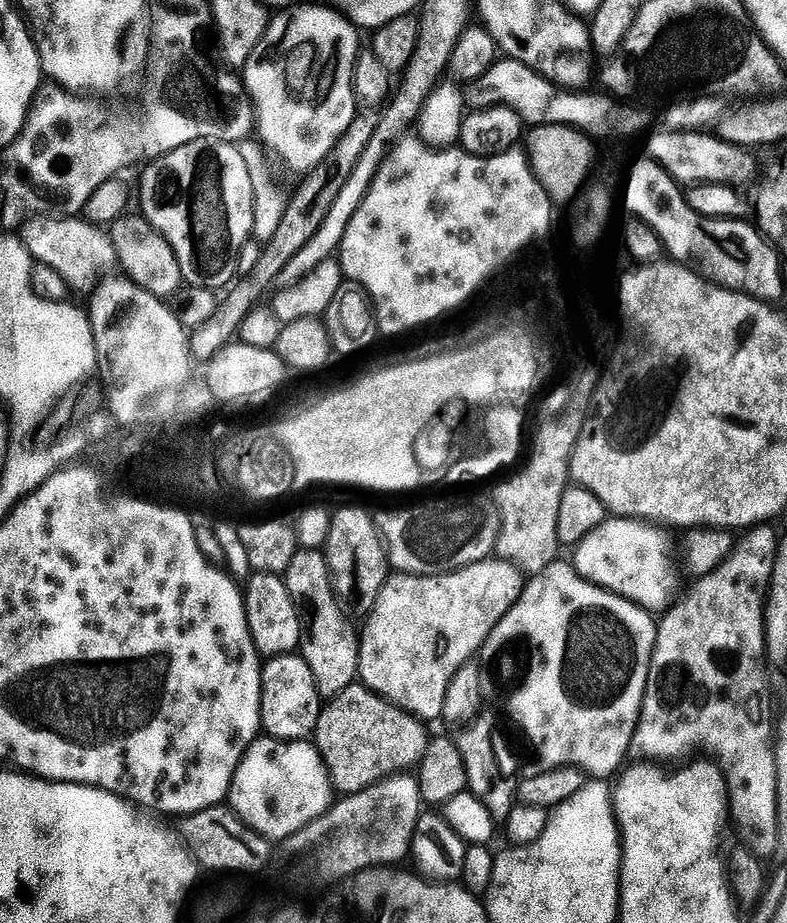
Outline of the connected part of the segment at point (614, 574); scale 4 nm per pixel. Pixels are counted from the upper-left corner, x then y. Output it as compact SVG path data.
M608 518L598 530L590 533L582 543L575 545L576 573L606 588L618 596L637 604L653 614L663 614L676 604L681 595L680 576L676 573L676 560L672 557L672 540L663 527L652 522Z

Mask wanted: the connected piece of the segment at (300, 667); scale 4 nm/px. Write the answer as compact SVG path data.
M303 655L273 656L263 665L260 695L260 727L274 740L307 741L318 726L322 697L314 682L314 670Z

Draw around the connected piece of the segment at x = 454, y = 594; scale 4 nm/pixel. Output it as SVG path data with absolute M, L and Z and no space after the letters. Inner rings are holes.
M501 558L479 560L476 564L459 568L456 572L446 572L442 576L389 575L387 582L384 583L382 590L378 594L378 598L371 605L370 611L372 613L368 616L368 625L362 628L359 683L366 685L370 691L377 692L380 696L387 696L392 703L399 705L400 708L407 709L412 715L419 716L425 722L431 722L431 720L439 721L442 717L442 706L446 702L446 690L450 686L454 674L458 674L458 670L462 670L462 666L475 657L472 655L476 651L479 653L483 649L485 642L490 638L490 634L498 626L498 622L502 622L502 618L506 618L509 610L520 601L520 596L524 593L525 583L525 573L512 564L511 561Z

